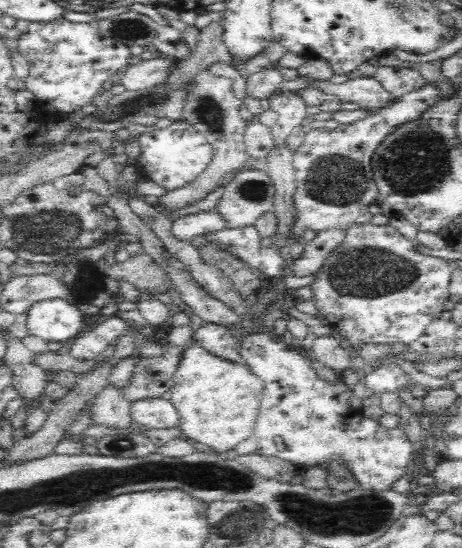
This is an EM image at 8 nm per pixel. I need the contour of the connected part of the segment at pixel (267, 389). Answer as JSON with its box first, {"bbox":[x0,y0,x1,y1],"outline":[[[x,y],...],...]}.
{"bbox":[234,319,415,490],"outline":[[[277,319],[272,333],[251,333],[243,340],[240,355],[243,363],[263,379],[263,396],[252,435],[234,448],[237,454],[277,457],[297,466],[299,470],[315,468],[317,464],[340,464],[365,490],[393,488],[393,484],[407,474],[415,444],[409,441],[403,429],[385,428],[375,419],[368,419],[361,411],[354,411],[351,403],[353,389],[343,378],[331,383],[319,377],[313,367],[313,362],[318,362],[313,350],[287,344],[283,337],[285,331],[286,323],[283,319]]]}

